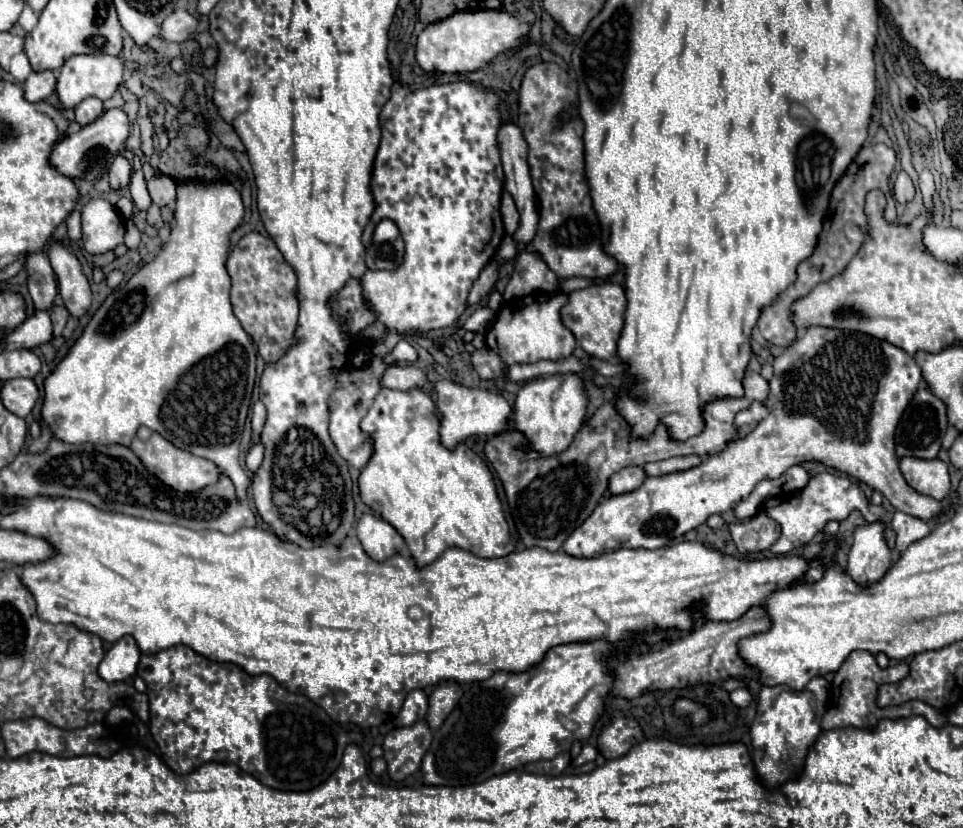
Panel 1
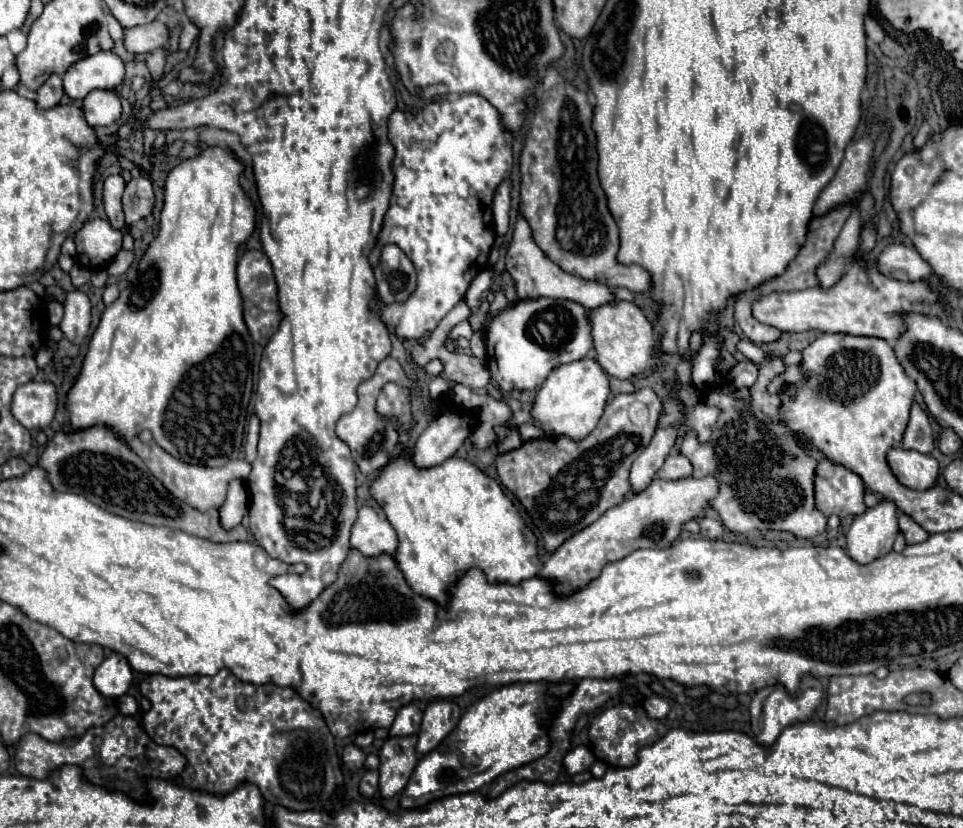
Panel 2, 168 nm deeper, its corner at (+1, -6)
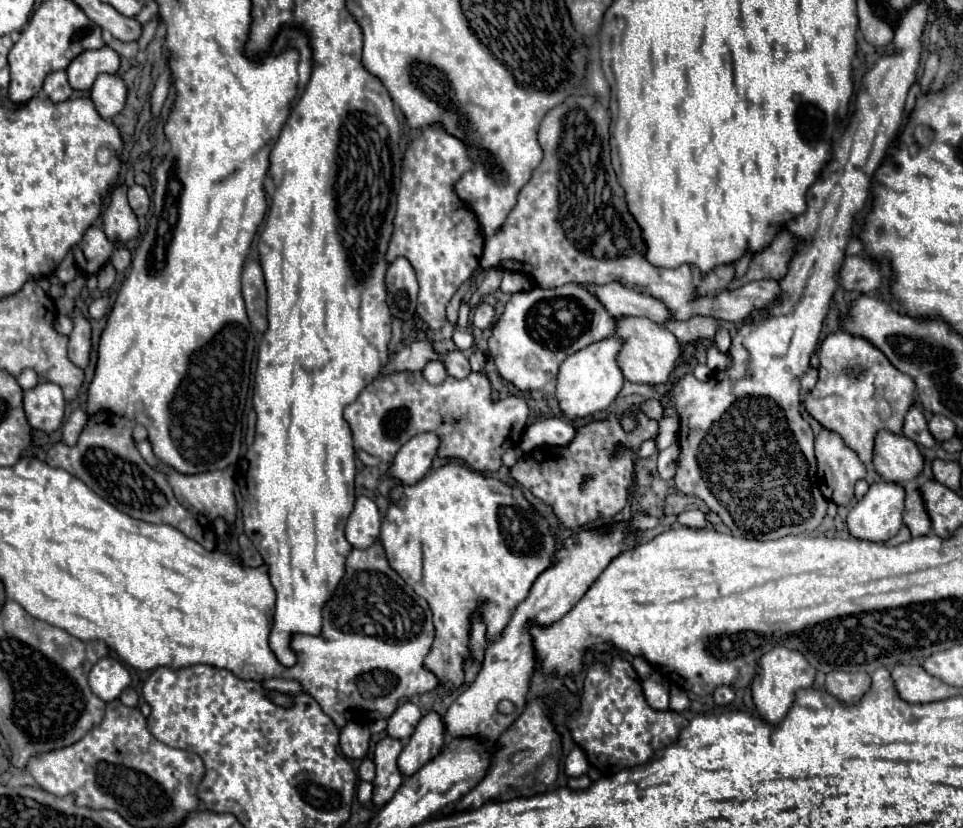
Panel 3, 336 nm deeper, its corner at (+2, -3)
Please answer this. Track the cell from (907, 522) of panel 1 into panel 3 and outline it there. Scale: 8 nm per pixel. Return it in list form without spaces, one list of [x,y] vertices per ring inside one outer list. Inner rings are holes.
[[[912,491],[910,495],[906,495],[906,509],[904,509],[904,523],[908,525],[908,529],[912,531],[914,537],[920,535],[928,535],[932,531],[932,523],[928,517],[928,511],[924,507],[924,499],[920,495],[920,491]]]

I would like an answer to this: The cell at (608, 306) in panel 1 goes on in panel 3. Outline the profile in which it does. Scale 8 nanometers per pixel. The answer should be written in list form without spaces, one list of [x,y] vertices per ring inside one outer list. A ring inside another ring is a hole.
[[[624,317],[618,321],[618,331],[614,337],[624,339],[624,345],[618,355],[618,365],[628,381],[648,385],[668,383],[672,371],[678,367],[682,349],[676,337],[666,327],[660,327],[654,321],[648,321],[646,317]]]

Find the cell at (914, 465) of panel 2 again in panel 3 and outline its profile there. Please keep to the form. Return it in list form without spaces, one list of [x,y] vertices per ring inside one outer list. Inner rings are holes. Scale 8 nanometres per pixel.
[[[880,429],[874,437],[872,467],[886,481],[906,483],[922,471],[924,459],[912,439]]]

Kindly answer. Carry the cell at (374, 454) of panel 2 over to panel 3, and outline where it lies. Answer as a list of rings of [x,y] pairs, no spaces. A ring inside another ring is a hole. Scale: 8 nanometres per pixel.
[[[402,371],[396,375],[388,375],[388,377],[378,377],[374,379],[370,385],[364,387],[364,391],[358,395],[358,399],[346,407],[344,411],[344,419],[350,423],[352,427],[352,435],[354,435],[354,449],[360,455],[362,461],[368,461],[366,465],[376,465],[380,461],[390,463],[392,457],[396,455],[396,451],[410,441],[410,437],[418,435],[418,433],[434,433],[440,437],[440,447],[438,447],[438,457],[450,457],[450,459],[462,459],[466,461],[466,465],[470,465],[474,471],[480,473],[494,473],[500,469],[502,465],[502,453],[508,447],[514,447],[526,425],[528,425],[528,405],[522,397],[508,397],[508,399],[500,399],[500,401],[492,401],[490,399],[492,387],[490,381],[484,373],[470,373],[468,379],[456,379],[456,377],[446,377],[444,383],[432,387],[424,381],[422,373],[412,373],[412,371]]]

